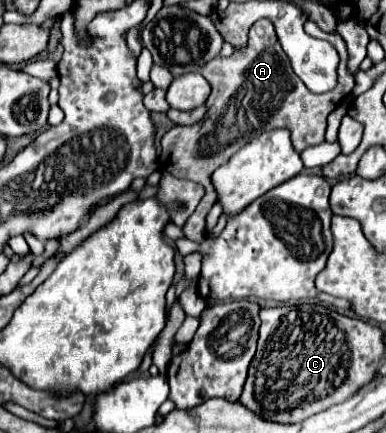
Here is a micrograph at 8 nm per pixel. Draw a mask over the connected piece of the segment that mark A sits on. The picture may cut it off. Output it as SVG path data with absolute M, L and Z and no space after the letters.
M259 19L251 25L249 41L243 49L235 51L231 57L217 57L201 69L201 75L209 81L213 89L207 99L207 115L195 125L179 125L163 135L159 155L161 167L165 167L173 177L191 179L205 187L201 203L183 225L183 233L187 239L195 243L201 243L205 239L205 217L217 201L217 193L211 185L211 173L217 167L225 165L233 157L233 153L253 141L257 135L271 129L289 129L293 149L297 153L325 141L327 117L351 93L355 79L347 71L347 49L339 33L327 33L319 29L319 25L311 19L307 19L305 31L315 33L315 37L327 37L327 41L339 51L339 83L333 91L315 95L305 89L301 79L293 73L289 57L277 43L273 23L269 19Z

